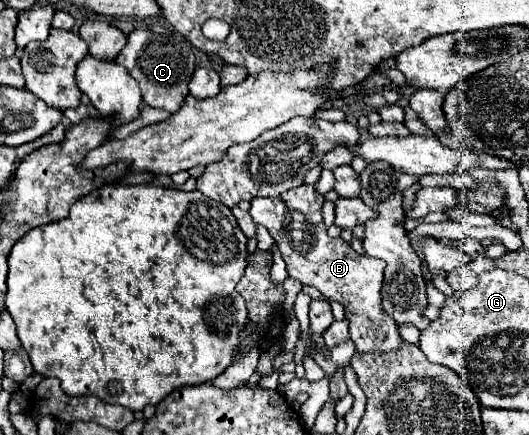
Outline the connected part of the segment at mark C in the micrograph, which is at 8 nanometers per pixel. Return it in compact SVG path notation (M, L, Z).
M135 29L129 33L127 45L119 51L117 63L127 67L127 71L137 79L139 89L143 93L143 101L151 107L161 107L175 113L185 97L189 95L189 81L195 71L195 55L191 43L183 35L157 35L153 31Z

